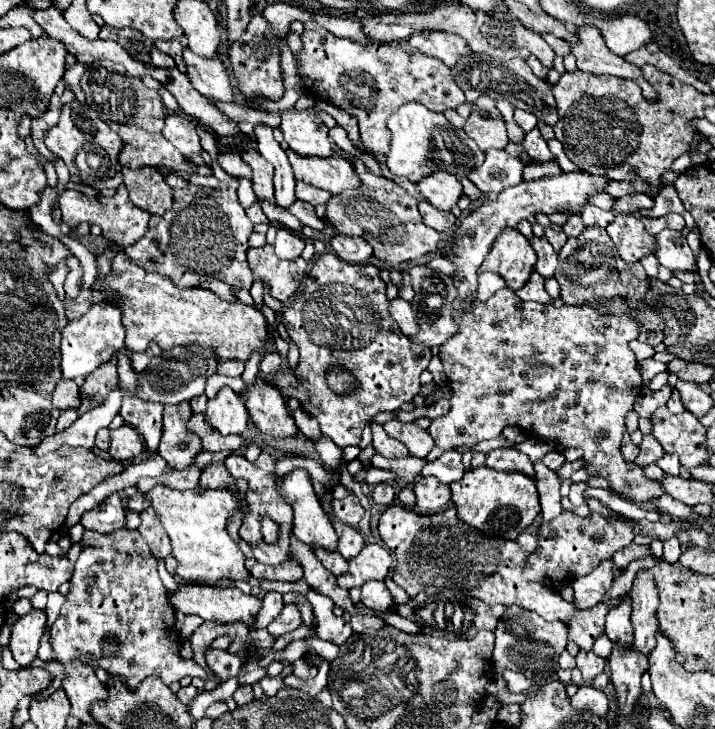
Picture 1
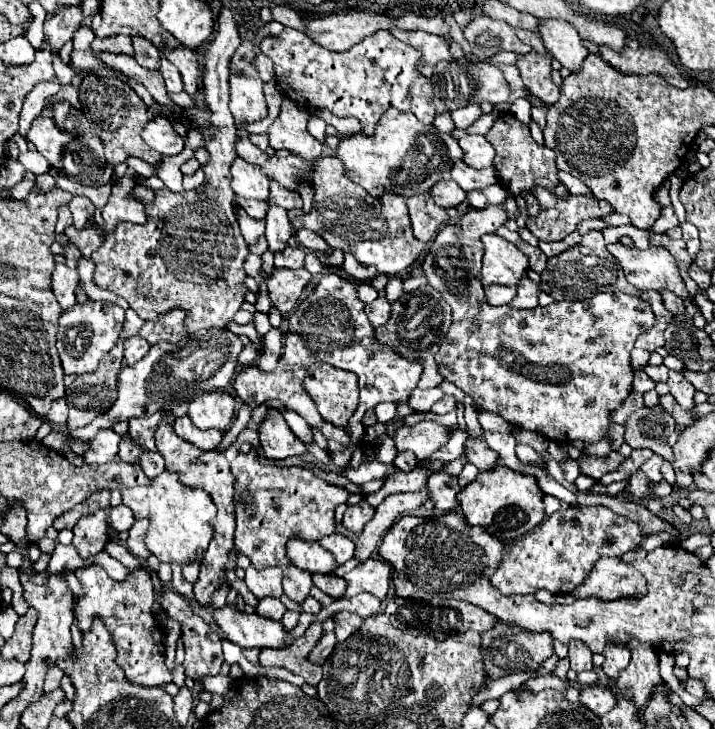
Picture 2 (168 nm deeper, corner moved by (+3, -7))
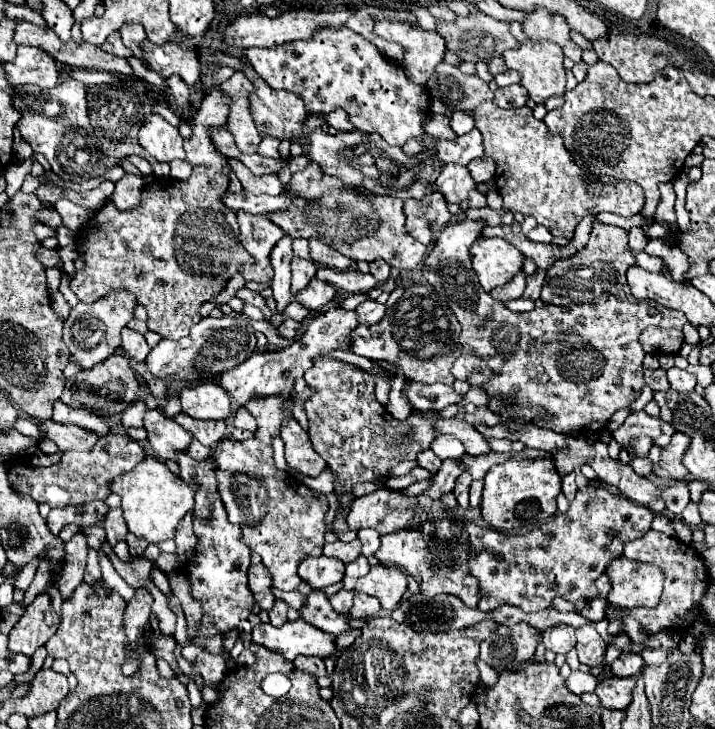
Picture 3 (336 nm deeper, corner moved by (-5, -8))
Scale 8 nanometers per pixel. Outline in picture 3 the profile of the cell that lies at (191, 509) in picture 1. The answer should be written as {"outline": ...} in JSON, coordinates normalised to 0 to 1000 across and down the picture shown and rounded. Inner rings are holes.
{"outline":[[[208,624],[186,646],[161,654],[155,660],[155,674],[169,679],[172,709],[180,728],[208,745],[228,745],[231,739],[245,739],[248,723],[256,715],[259,704],[270,701],[273,676],[278,668],[256,660],[250,652],[239,649],[231,635]]]}

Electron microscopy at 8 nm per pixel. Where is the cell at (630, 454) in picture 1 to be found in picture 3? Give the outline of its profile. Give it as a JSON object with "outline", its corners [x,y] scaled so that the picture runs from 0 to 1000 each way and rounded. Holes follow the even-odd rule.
{"outline":[[[793,599],[793,610],[796,613],[790,619],[773,621],[782,652],[793,652],[807,641],[821,638],[821,632],[829,627],[829,613],[818,610],[815,599]]]}

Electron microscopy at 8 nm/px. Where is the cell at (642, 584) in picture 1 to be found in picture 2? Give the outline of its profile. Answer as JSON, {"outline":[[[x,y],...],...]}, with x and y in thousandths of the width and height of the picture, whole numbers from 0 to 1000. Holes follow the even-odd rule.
{"outline":[[[883,878],[877,889],[883,894],[883,911],[866,925],[863,941],[877,960],[888,963],[891,977],[897,977],[897,971],[908,960],[910,944],[924,936],[922,903],[913,886],[902,886],[891,878]]]}

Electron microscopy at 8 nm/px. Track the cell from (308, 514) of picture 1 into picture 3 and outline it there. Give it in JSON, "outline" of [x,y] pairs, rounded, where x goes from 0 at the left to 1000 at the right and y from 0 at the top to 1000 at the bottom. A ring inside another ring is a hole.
{"outline":[[[427,764],[418,775],[418,791],[441,808],[455,808],[457,802],[474,800],[483,786],[483,772],[469,764]]]}

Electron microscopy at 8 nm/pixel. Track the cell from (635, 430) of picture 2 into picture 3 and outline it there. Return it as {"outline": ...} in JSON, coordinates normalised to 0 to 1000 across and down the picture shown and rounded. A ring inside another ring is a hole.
{"outline":[[[888,564],[874,575],[874,580],[866,588],[857,591],[857,602],[869,613],[880,613],[880,608],[894,597],[905,597],[910,602],[919,602],[927,597],[924,580],[927,580],[924,572],[905,569],[902,564]]]}

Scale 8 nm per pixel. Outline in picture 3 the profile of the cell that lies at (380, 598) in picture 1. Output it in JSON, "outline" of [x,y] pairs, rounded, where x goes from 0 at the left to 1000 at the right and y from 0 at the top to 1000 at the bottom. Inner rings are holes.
{"outline":[[[499,813],[488,841],[491,841],[494,849],[513,849],[513,846],[527,844],[530,838],[533,838],[533,830],[530,830],[530,824],[524,819],[510,816],[510,813]]]}

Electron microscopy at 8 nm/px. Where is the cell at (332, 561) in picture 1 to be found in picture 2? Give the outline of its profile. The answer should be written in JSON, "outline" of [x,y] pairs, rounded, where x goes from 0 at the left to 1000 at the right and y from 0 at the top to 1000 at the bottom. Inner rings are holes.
{"outline":[[[438,787],[438,801],[449,812],[455,812],[457,818],[463,818],[469,823],[477,820],[483,815],[483,807],[485,807],[480,793],[471,793],[471,790],[463,790],[463,787]]]}

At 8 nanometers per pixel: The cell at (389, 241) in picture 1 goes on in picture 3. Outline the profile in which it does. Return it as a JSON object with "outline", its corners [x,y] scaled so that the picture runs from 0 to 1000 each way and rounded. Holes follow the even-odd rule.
{"outline":[[[432,224],[427,235],[413,237],[404,257],[410,262],[410,281],[399,289],[382,292],[382,303],[387,303],[401,322],[427,328],[443,325],[494,358],[519,361],[536,355],[544,366],[564,374],[580,372],[589,364],[597,339],[578,331],[566,317],[564,276],[555,270],[538,273],[513,259],[477,254],[474,246],[455,240],[443,224]]]}

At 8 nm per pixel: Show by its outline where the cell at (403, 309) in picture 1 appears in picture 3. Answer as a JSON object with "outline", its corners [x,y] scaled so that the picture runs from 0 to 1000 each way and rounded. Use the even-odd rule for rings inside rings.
{"outline":[[[510,413],[510,416],[505,416],[505,418],[499,421],[502,440],[505,440],[505,443],[516,443],[516,446],[533,440],[533,435],[538,432],[538,427],[541,427],[541,418],[533,418],[533,416],[527,416],[527,413]]]}

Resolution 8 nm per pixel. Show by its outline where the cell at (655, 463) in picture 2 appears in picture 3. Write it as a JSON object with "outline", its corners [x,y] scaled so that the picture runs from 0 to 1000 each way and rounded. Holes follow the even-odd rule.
{"outline":[[[885,630],[883,641],[897,654],[910,654],[913,652],[913,632],[910,630]]]}

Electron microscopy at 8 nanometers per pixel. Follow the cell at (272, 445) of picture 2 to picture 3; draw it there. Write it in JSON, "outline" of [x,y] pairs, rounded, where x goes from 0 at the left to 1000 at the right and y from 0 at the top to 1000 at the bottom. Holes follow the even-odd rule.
{"outline":[[[401,572],[393,578],[393,602],[399,608],[399,632],[407,643],[435,654],[443,654],[449,649],[455,632],[449,632],[449,624],[438,616],[432,597],[413,575]]]}

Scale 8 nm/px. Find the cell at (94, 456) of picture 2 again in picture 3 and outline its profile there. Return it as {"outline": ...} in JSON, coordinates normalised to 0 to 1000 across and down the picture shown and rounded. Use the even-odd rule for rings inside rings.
{"outline":[[[57,578],[55,583],[66,594],[66,599],[80,608],[80,613],[85,619],[127,621],[130,610],[141,602],[136,594],[122,591],[122,588],[110,588],[110,586],[102,586],[102,583],[80,583],[74,578]]]}

